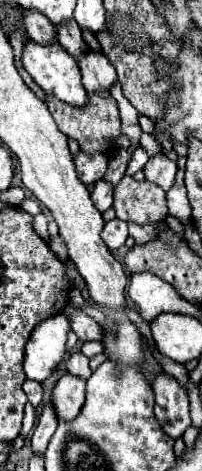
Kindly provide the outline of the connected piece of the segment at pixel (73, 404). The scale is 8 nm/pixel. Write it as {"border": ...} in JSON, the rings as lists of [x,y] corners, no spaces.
{"border":[[[70,373],[62,375],[56,387],[52,389],[52,405],[56,409],[58,421],[72,421],[80,413],[86,397],[86,381],[72,377]]]}

